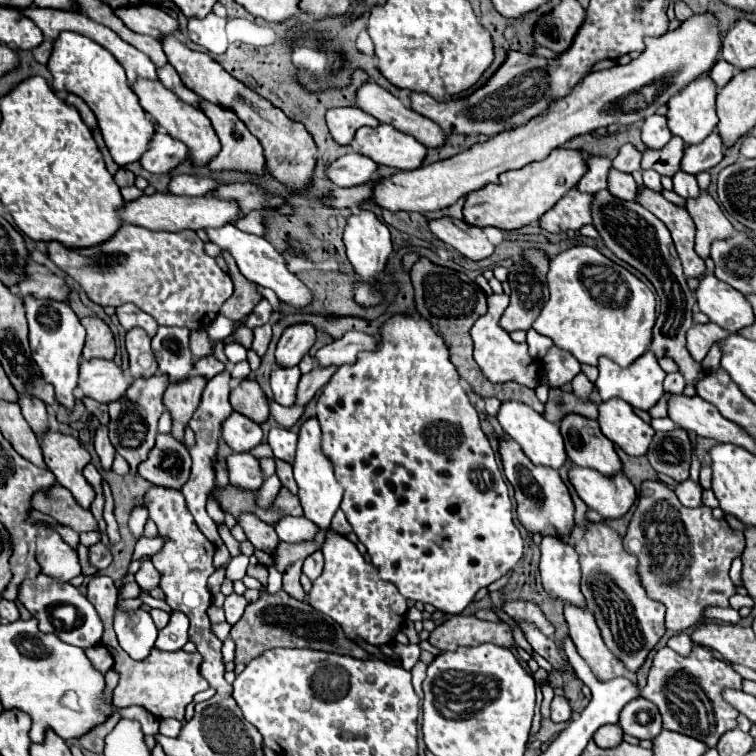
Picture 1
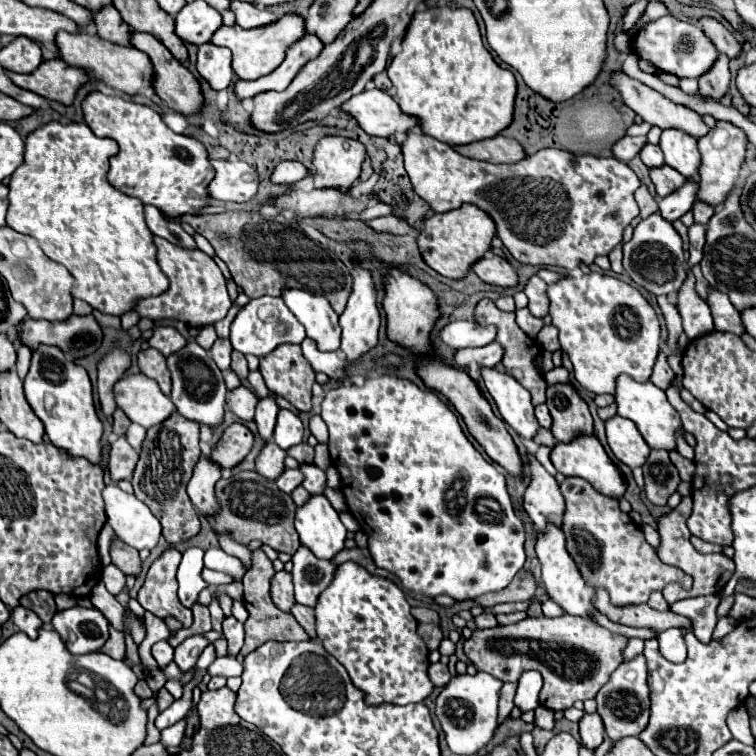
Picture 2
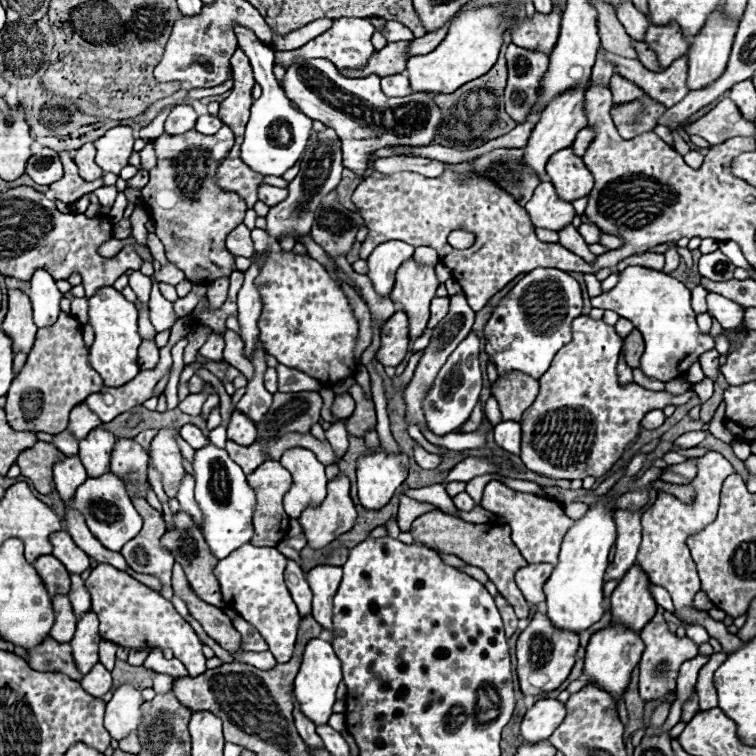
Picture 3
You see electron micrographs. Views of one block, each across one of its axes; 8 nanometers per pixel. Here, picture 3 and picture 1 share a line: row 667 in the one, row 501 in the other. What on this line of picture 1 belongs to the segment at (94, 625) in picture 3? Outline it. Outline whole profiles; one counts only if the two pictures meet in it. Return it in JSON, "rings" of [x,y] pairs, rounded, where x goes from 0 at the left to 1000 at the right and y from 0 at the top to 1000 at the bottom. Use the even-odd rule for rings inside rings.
{"rings":[[[66,569],[56,579],[56,595],[63,622],[74,630],[74,635],[95,651],[106,669],[119,672],[127,648],[116,643],[116,635],[108,627],[111,616],[119,611],[114,593],[101,579]]]}

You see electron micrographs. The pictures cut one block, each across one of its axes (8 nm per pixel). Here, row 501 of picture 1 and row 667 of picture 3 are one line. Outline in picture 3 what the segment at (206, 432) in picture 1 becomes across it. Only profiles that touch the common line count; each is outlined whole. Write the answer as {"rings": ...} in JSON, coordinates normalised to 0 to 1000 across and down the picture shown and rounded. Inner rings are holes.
{"rings":[[[130,746],[119,754],[111,775],[122,791],[122,810],[132,820],[132,841],[161,857],[217,857],[228,860],[246,881],[249,892],[267,892],[272,886],[272,868],[267,865],[267,849],[254,828],[230,807],[228,796],[214,791],[206,780],[185,772],[161,754],[146,746]]]}

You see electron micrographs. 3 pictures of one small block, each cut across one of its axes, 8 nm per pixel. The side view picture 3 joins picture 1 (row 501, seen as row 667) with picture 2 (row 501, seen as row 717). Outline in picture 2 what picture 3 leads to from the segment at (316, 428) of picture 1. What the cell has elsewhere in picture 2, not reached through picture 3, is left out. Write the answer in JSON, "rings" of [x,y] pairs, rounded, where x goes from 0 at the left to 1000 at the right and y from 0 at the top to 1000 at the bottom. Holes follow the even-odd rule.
{"rings":[[[415,653],[392,675],[392,701],[397,717],[407,722],[418,738],[437,741],[455,725],[458,698],[447,677],[429,653]]]}

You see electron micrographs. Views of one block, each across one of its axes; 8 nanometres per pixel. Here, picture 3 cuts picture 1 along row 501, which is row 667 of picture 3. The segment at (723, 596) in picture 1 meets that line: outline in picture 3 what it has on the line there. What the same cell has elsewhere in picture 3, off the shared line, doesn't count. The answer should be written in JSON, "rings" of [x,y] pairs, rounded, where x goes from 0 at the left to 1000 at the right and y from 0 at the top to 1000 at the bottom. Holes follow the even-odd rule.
{"rings":[[[868,810],[868,815],[876,823],[868,823],[862,831],[862,841],[865,849],[854,852],[852,849],[852,862],[849,862],[849,873],[844,878],[847,884],[847,921],[849,926],[878,926],[884,923],[884,918],[889,918],[894,913],[894,894],[897,894],[897,884],[902,876],[923,868],[923,854],[910,847],[910,844],[897,844],[894,839],[886,836],[884,823],[876,817],[876,810]],[[860,878],[868,878],[868,886],[860,886]]]}

